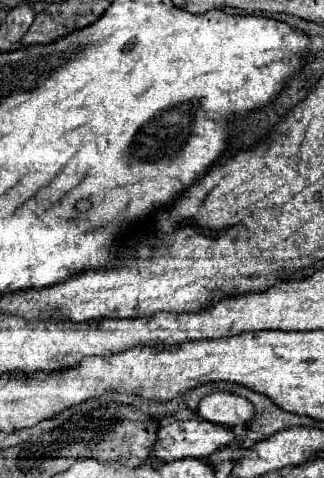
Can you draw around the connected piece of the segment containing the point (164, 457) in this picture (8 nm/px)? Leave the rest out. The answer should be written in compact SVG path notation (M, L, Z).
M194 418L194 420L174 420L168 422L166 426L160 426L158 430L158 442L152 450L152 458L156 462L172 462L172 460L180 460L180 458L202 458L202 456L210 456L226 446L230 446L236 440L236 434L232 428L222 426L222 424L214 424L202 418Z

